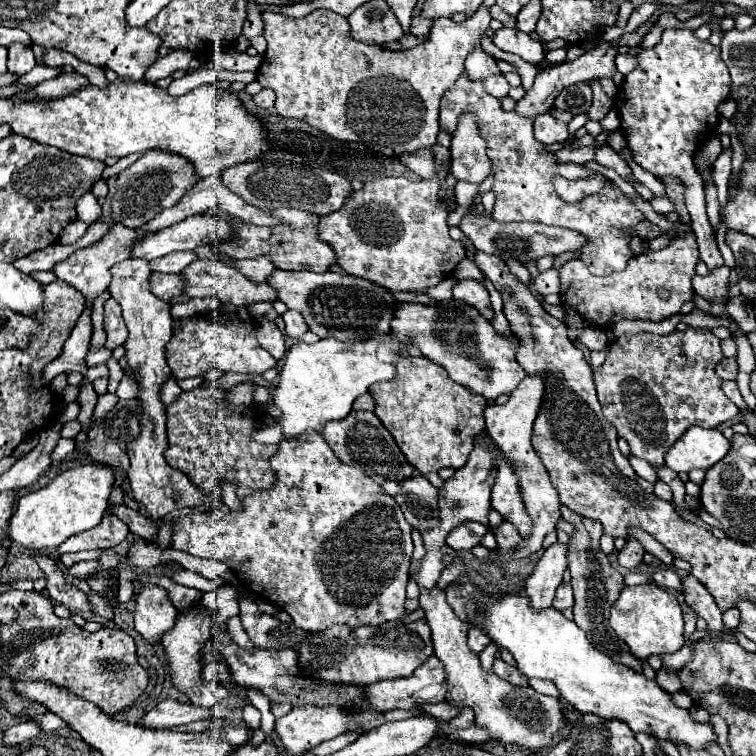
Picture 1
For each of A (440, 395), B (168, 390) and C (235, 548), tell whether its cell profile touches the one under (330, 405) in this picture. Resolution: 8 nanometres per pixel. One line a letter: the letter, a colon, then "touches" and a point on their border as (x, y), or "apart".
A: touches (391, 378)
B: apart
C: touches (303, 433)

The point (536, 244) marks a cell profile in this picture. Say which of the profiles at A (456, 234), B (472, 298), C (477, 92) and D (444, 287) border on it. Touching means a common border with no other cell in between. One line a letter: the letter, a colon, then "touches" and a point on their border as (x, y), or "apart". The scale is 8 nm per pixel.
A: touches (467, 237)
B: apart
C: touches (544, 224)
D: apart

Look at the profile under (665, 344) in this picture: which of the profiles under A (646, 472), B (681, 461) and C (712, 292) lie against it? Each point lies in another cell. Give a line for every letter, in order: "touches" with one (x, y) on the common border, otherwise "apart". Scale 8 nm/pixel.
A: touches (642, 458)
B: touches (682, 435)
C: apart

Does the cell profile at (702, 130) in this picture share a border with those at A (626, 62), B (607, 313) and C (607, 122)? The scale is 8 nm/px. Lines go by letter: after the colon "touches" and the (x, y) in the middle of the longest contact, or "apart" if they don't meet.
A: touches (636, 65)
B: touches (695, 241)
C: touches (618, 116)

